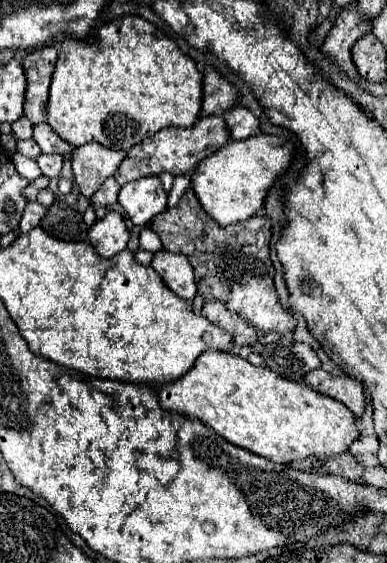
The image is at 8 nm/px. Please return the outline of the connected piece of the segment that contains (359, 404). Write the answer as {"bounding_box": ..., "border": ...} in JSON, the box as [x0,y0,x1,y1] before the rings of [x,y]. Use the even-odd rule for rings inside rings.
{"bounding_box":[304,368,364,418],"border":[[[322,368],[312,370],[304,376],[304,382],[324,394],[324,396],[332,396],[334,400],[342,402],[356,418],[362,416],[364,412],[364,386],[362,382],[350,378],[350,376],[334,376],[324,372]]]}

